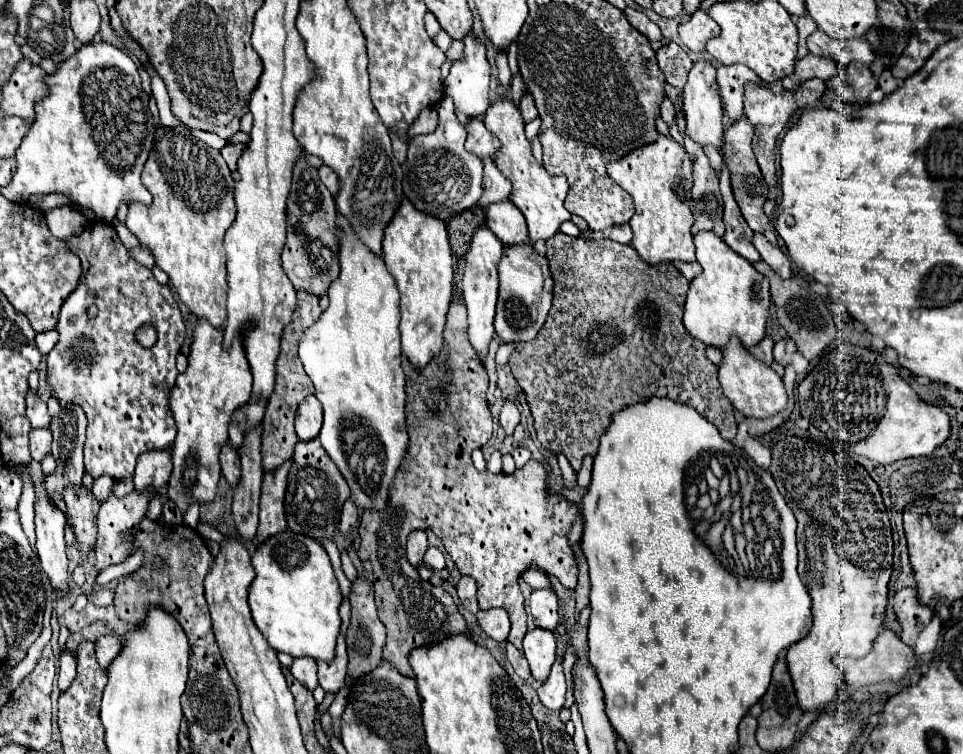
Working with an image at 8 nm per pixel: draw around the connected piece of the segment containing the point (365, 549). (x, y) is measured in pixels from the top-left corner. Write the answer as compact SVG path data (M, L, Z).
M451 300L449 304L449 312L447 312L447 324L445 324L445 330L443 330L443 348L437 356L433 356L433 360L423 366L423 368L415 368L405 356L403 356L403 370L405 370L405 376L407 376L407 384L405 384L405 392L407 392L407 404L405 404L405 418L407 418L407 432L409 432L409 448L407 448L407 454L405 454L405 460L401 462L391 486L389 486L389 502L387 502L387 508L385 510L369 510L365 508L363 514L361 514L361 524L359 524L359 534L361 534L361 548L359 548L359 558L361 560L369 560L371 566L373 566L373 584L375 584L375 600L377 600L377 612L379 612L379 618L381 622L385 624L387 628L387 644L383 648L383 658L389 660L403 676L413 676L413 670L409 668L409 652L413 646L421 646L421 644L433 644L433 642L439 642L443 640L445 636L449 634L455 634L455 632L461 632L461 634L467 634L467 624L465 624L465 618L459 614L453 598L439 586L431 586L427 580L421 580L419 578L419 572L413 570L413 566L407 562L406 556L406 542L409 532L414 530L431 530L442 541L443 546L447 548L447 552L451 554L455 566L459 568L461 574L469 574L475 578L477 582L477 602L481 610L488 610L490 608L503 608L509 612L509 618L511 618L511 634L509 634L509 642L517 648L522 650L523 636L527 632L527 614L525 614L524 598L519 590L519 576L521 572L531 566L532 563L542 564L542 570L546 574L559 578L559 582L565 586L565 588L575 588L577 586L577 564L575 564L575 556L571 552L571 546L569 546L569 540L567 540L567 530L571 528L573 520L577 518L577 512L579 508L569 504L561 494L547 494L545 490L545 468L541 462L537 460L529 460L521 470L513 472L513 474L487 474L487 472L479 472L473 462L471 462L471 450L473 448L481 448L481 444L485 444L485 440L489 440L489 436L493 433L493 416L489 412L489 404L487 404L487 398L485 398L485 392L487 392L487 372L481 364L481 360L477 360L477 354L473 352L473 346L469 344L469 338L467 338L467 312L465 312L465 306L459 302L459 300Z

